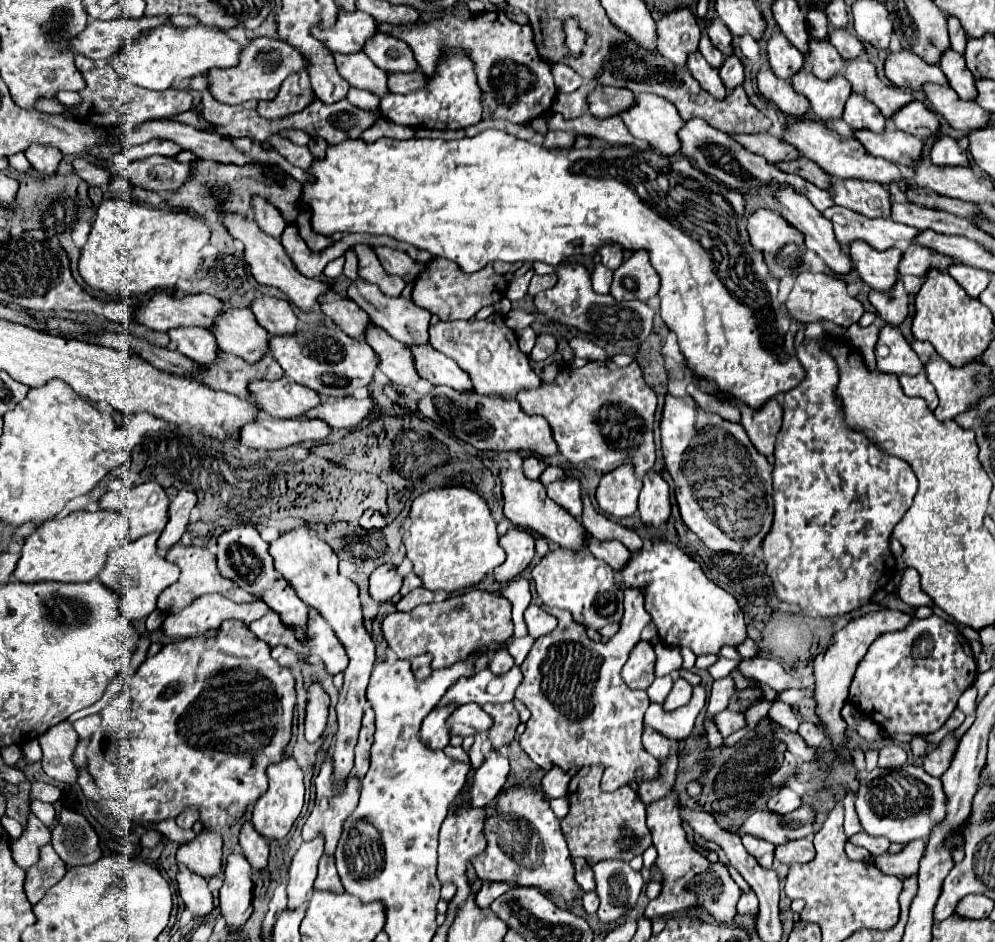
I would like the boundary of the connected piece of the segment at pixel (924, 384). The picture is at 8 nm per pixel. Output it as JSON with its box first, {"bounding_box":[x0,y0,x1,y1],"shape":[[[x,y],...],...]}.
{"bounding_box":[900,372,938,410],"shape":[[[920,372],[916,376],[902,376],[900,378],[900,384],[904,388],[904,394],[906,396],[920,396],[928,402],[928,408],[934,410],[938,406],[938,396],[936,396],[936,390],[934,386],[928,382],[926,378],[926,372]]]}

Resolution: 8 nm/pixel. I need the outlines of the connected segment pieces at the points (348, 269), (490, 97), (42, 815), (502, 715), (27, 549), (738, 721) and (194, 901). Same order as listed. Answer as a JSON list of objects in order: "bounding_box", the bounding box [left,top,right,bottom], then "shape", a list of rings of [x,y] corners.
[{"bounding_box":[344,250,358,280],"shape":[[[348,250],[348,252],[344,254],[344,258],[346,258],[344,274],[346,274],[350,280],[358,280],[358,258],[356,258],[356,254],[354,254],[352,250]]]},{"bounding_box":[378,10,554,124],"shape":[[[502,10],[480,12],[468,18],[444,16],[432,24],[418,22],[418,26],[406,28],[380,24],[378,28],[402,38],[414,50],[418,66],[426,76],[436,74],[438,62],[446,56],[448,48],[466,50],[464,54],[474,62],[478,86],[482,90],[484,118],[502,118],[514,124],[530,124],[534,118],[546,116],[554,104],[554,78],[550,74],[550,66],[538,56],[530,24],[516,24]]]},{"bounding_box":[30,804,56,828],"shape":[[[32,804],[30,808],[32,808],[32,812],[36,814],[36,818],[38,818],[44,826],[50,828],[50,826],[56,822],[56,810],[54,810],[52,804]]]},{"bounding_box":[486,702,520,750],"shape":[[[506,702],[506,704],[486,704],[486,712],[490,712],[492,716],[492,728],[488,730],[488,740],[492,744],[494,750],[500,750],[504,746],[508,746],[514,738],[516,726],[520,724],[520,716],[514,708],[514,704]]]},{"bounding_box":[14,512,126,582],"shape":[[[72,512],[64,518],[52,518],[40,524],[24,542],[22,556],[14,570],[14,580],[36,582],[90,582],[104,568],[110,548],[126,544],[126,518],[120,514],[100,512]]]},{"bounding_box":[714,710,748,738],"shape":[[[728,710],[720,712],[714,720],[716,720],[718,730],[722,732],[722,736],[724,736],[724,738],[728,738],[728,736],[730,736],[730,734],[734,734],[736,730],[742,730],[742,728],[746,728],[746,726],[748,726],[748,722],[746,722],[746,716],[744,716],[744,714],[730,714]]]},{"bounding_box":[178,870,214,918],"shape":[[[190,870],[178,872],[178,892],[180,892],[186,908],[196,918],[204,918],[214,908],[212,894],[208,890],[208,880],[204,880],[198,874],[192,874]]]}]

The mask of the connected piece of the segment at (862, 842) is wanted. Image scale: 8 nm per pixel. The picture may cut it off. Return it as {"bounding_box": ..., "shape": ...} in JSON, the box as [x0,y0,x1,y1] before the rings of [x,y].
{"bounding_box":[850,832,890,856],"shape":[[[858,832],[858,834],[850,836],[850,842],[852,842],[854,846],[866,848],[872,856],[884,854],[884,852],[888,850],[888,846],[890,846],[890,842],[886,842],[886,838],[874,838],[874,836],[866,834],[866,832]]]}

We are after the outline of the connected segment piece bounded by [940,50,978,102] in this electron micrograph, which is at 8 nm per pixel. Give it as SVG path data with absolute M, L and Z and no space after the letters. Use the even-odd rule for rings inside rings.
M948 50L942 60L940 60L940 68L946 74L946 78L950 78L950 88L956 90L956 94L962 100L970 100L974 102L978 98L978 90L976 90L976 78L974 74L968 70L964 58L954 52Z

